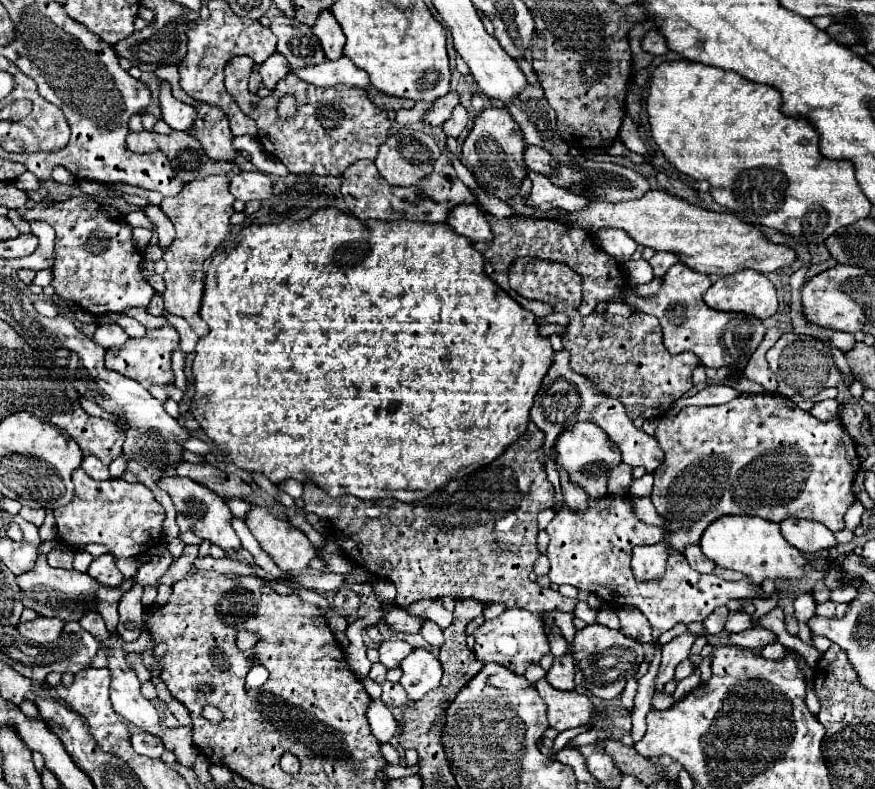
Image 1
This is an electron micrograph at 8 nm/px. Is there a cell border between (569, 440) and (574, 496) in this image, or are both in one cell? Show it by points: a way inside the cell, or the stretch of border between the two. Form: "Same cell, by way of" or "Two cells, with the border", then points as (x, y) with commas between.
Two cells, with the border (556, 444), (558, 463), (566, 469), (570, 479), (584, 489), (589, 498)

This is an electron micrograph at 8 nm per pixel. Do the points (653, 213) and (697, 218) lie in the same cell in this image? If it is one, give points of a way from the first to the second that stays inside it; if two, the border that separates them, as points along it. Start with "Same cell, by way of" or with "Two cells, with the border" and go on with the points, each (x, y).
Same cell, by way of (659, 204)

